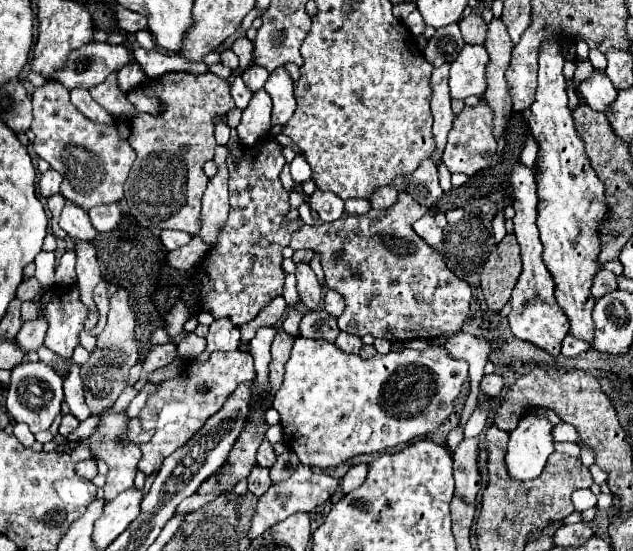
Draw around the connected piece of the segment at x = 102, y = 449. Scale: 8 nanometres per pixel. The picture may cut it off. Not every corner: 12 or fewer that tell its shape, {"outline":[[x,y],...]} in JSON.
{"outline":[[102,413],[102,425],[82,441],[110,465],[106,503],[134,485],[140,447],[122,447],[124,413]]}

